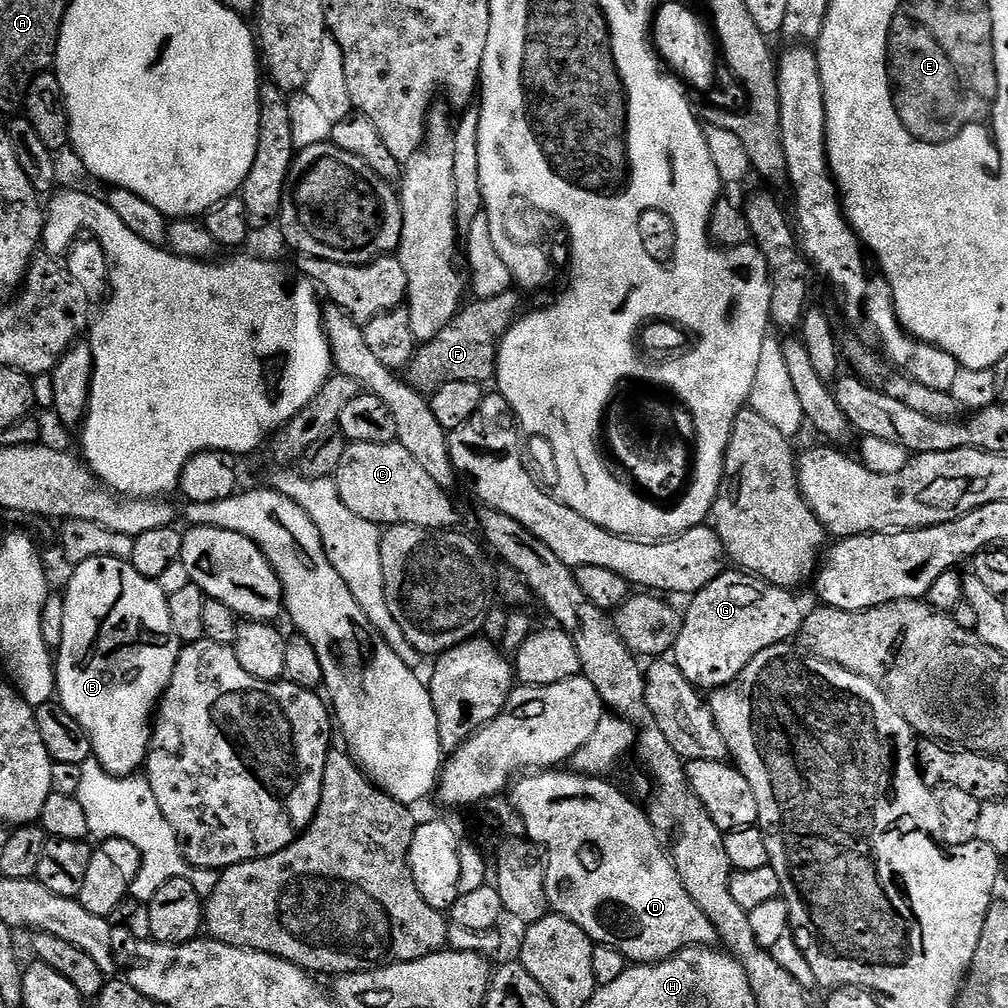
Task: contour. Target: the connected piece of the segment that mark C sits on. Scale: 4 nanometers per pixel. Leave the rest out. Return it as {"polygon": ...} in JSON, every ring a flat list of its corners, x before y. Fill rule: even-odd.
{"polygon":[[349,443,342,454,342,462,338,462,334,479,342,502,349,510,354,510,358,518,366,518,366,522,371,524,457,527,456,508,448,497,451,495,445,488,438,486,430,474,426,474,426,469,401,444]]}

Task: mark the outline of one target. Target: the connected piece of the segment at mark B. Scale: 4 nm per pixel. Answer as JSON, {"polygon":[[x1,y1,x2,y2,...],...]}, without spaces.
{"polygon":[[112,556,90,557,71,569,72,577,68,580,68,589,62,592,64,605,66,606,66,622,62,622,62,642,54,656,56,665,56,691,58,702,86,730,86,734,92,743,92,756,99,760,104,770,111,776,131,776,141,771,142,765,148,758,148,745,152,743,152,725,154,713,163,697,164,691,168,689,170,678,174,674,176,660,180,656,182,647,179,640,172,633,170,626,170,606,168,596,160,589,159,583,155,580,148,580,128,560,119,560]]}

